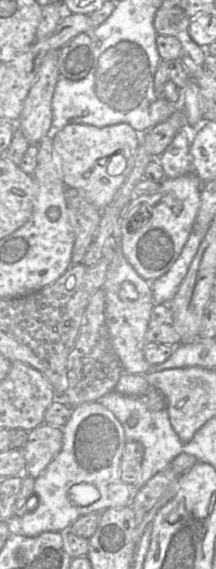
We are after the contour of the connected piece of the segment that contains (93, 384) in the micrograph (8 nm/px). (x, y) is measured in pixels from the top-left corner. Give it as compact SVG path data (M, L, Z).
M96 290L89 299L79 335L67 358L67 389L62 395L62 400L72 408L83 403L99 401L114 390L124 373L110 340L106 325L105 304L103 290Z

